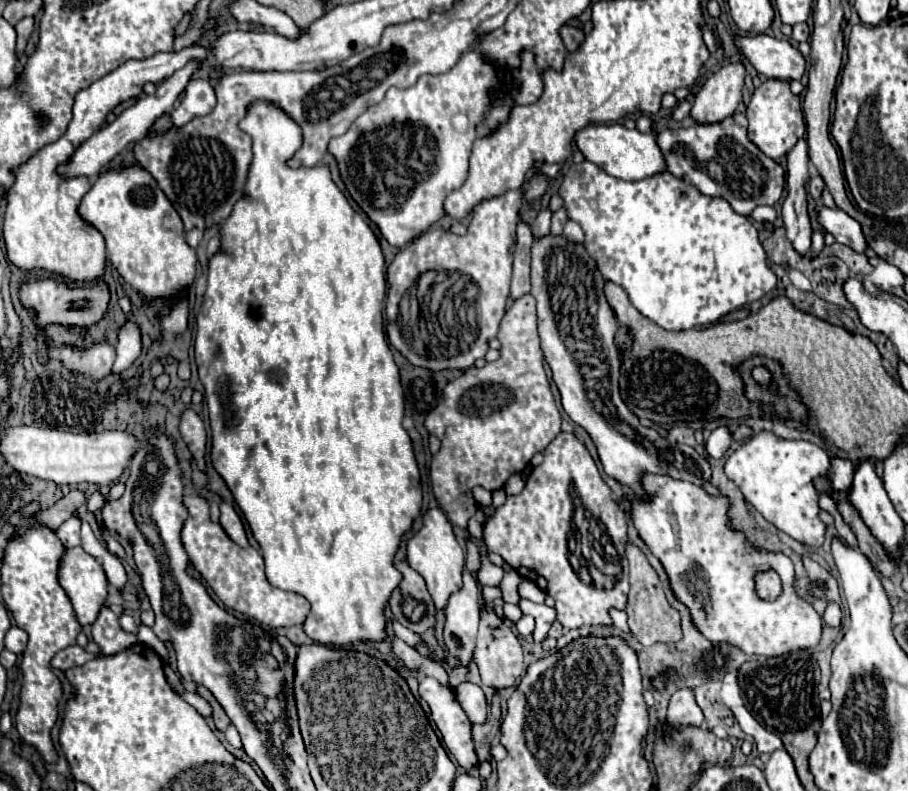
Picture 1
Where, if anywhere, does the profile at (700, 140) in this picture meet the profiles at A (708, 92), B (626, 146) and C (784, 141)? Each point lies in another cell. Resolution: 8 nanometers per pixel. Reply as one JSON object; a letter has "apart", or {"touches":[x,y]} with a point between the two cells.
{"A":{"touches":[716,122]},"B":{"touches":[660,152]},"C":{"touches":[754,143]}}

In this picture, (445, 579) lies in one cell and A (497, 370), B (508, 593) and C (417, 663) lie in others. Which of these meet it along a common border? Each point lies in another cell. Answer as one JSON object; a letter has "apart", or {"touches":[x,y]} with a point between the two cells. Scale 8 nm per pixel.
{"A":{"touches":[445,513]},"B":"apart","C":"apart"}

